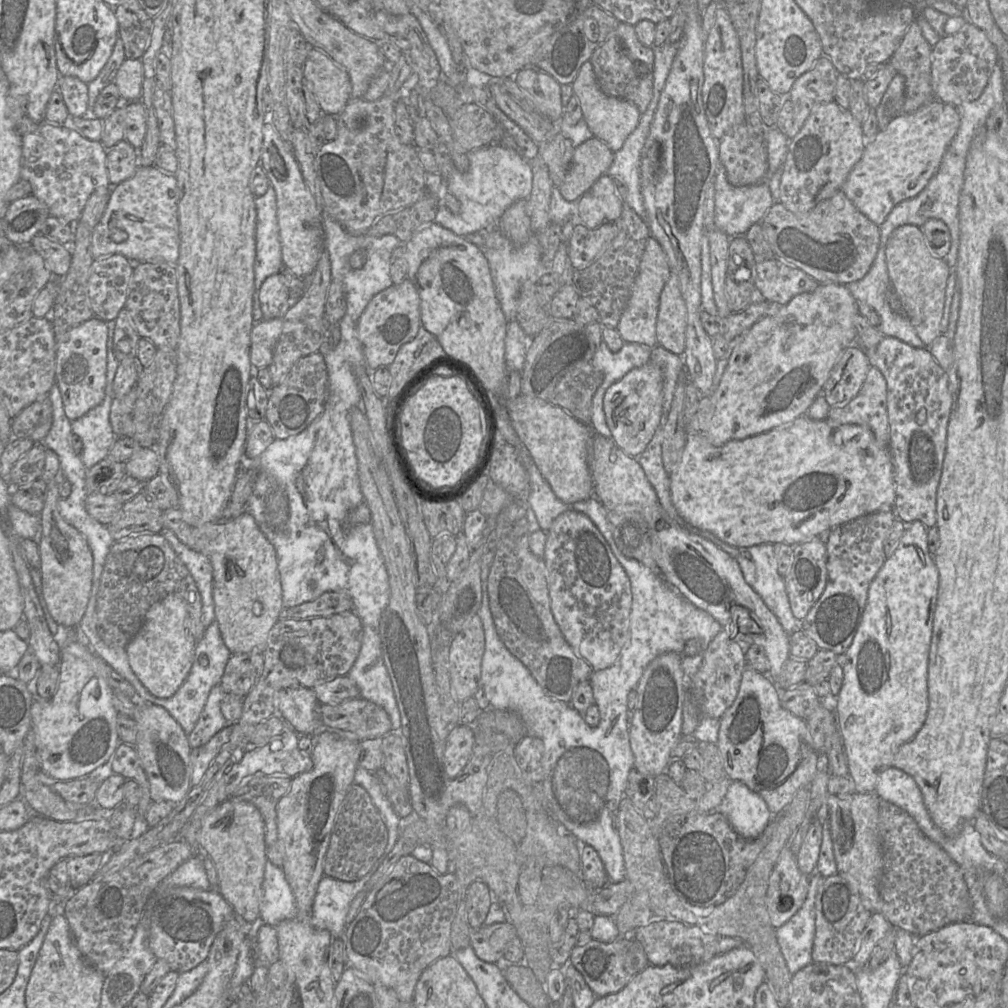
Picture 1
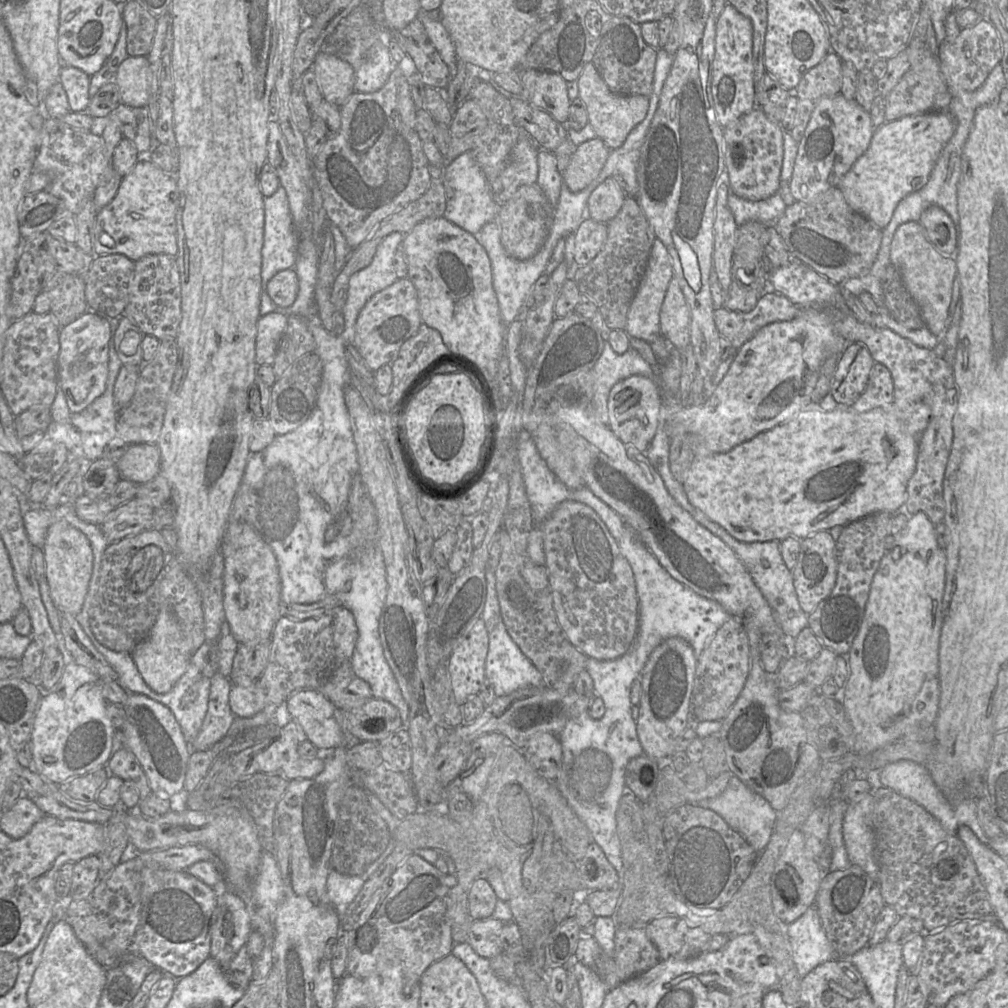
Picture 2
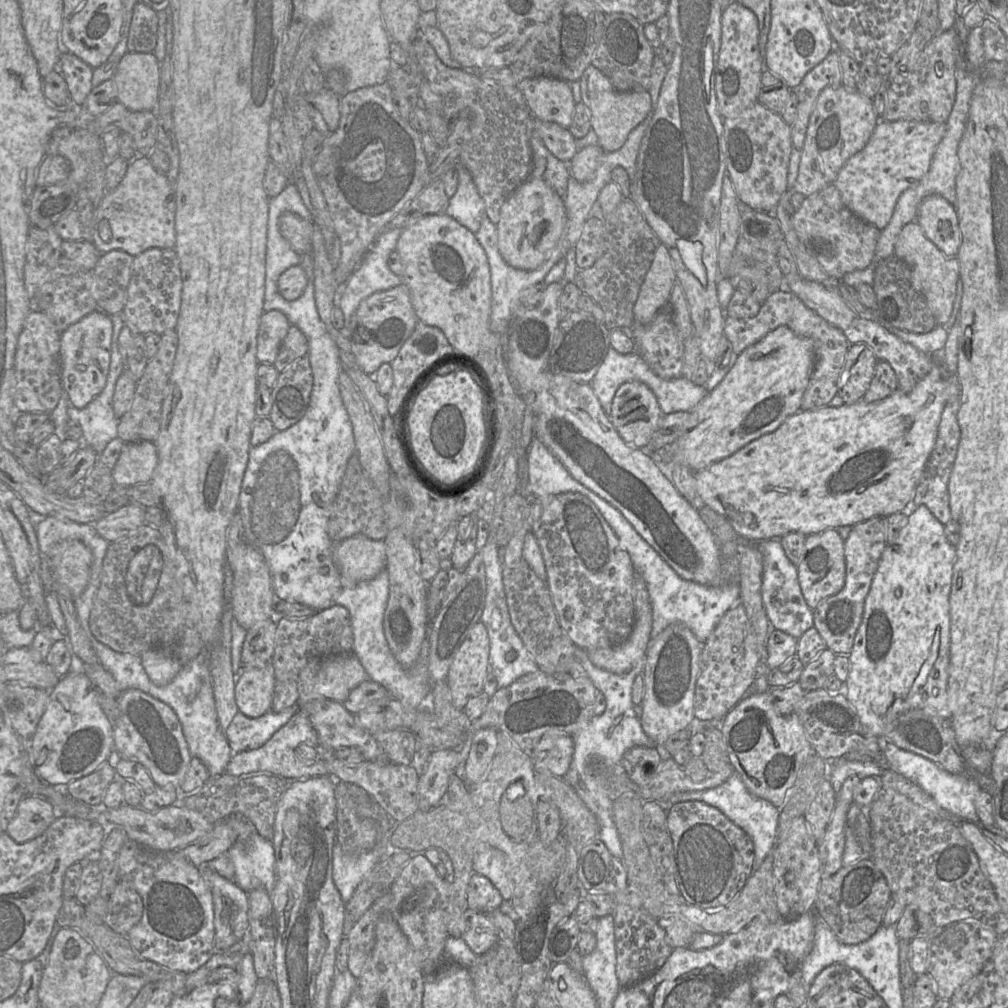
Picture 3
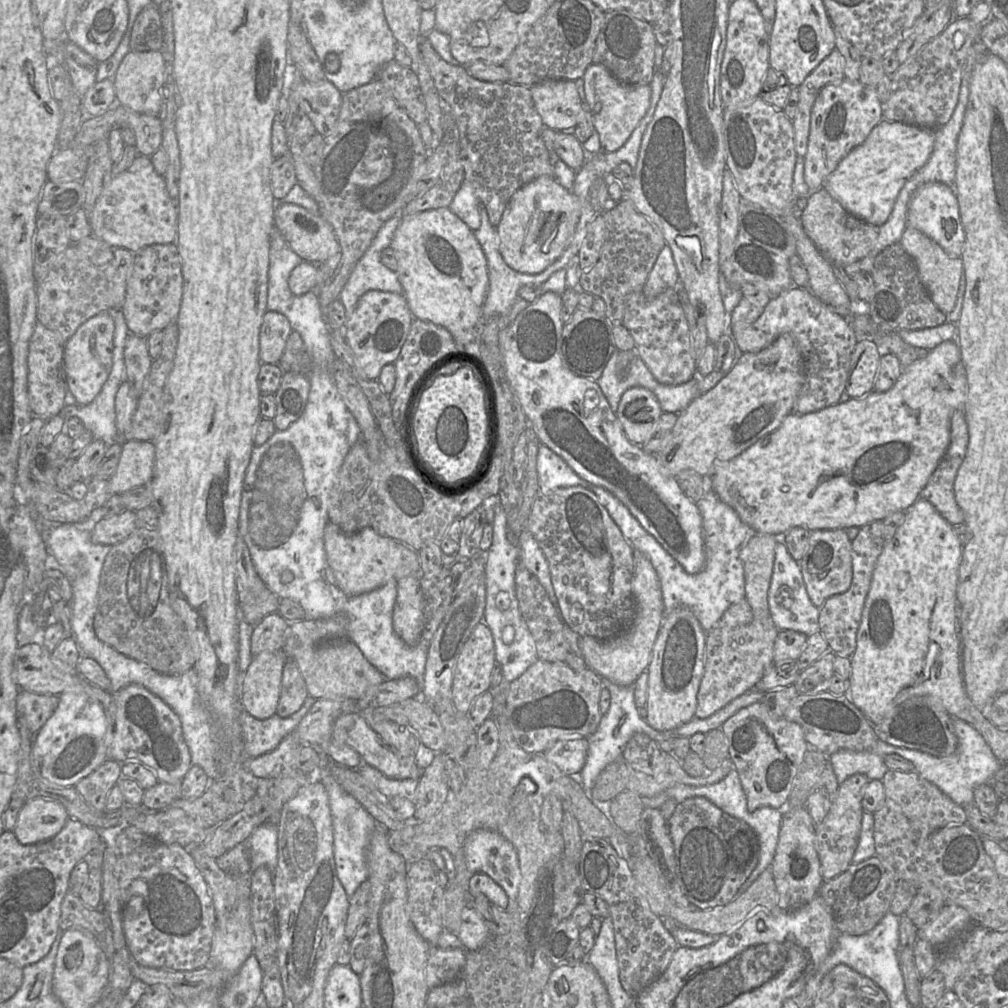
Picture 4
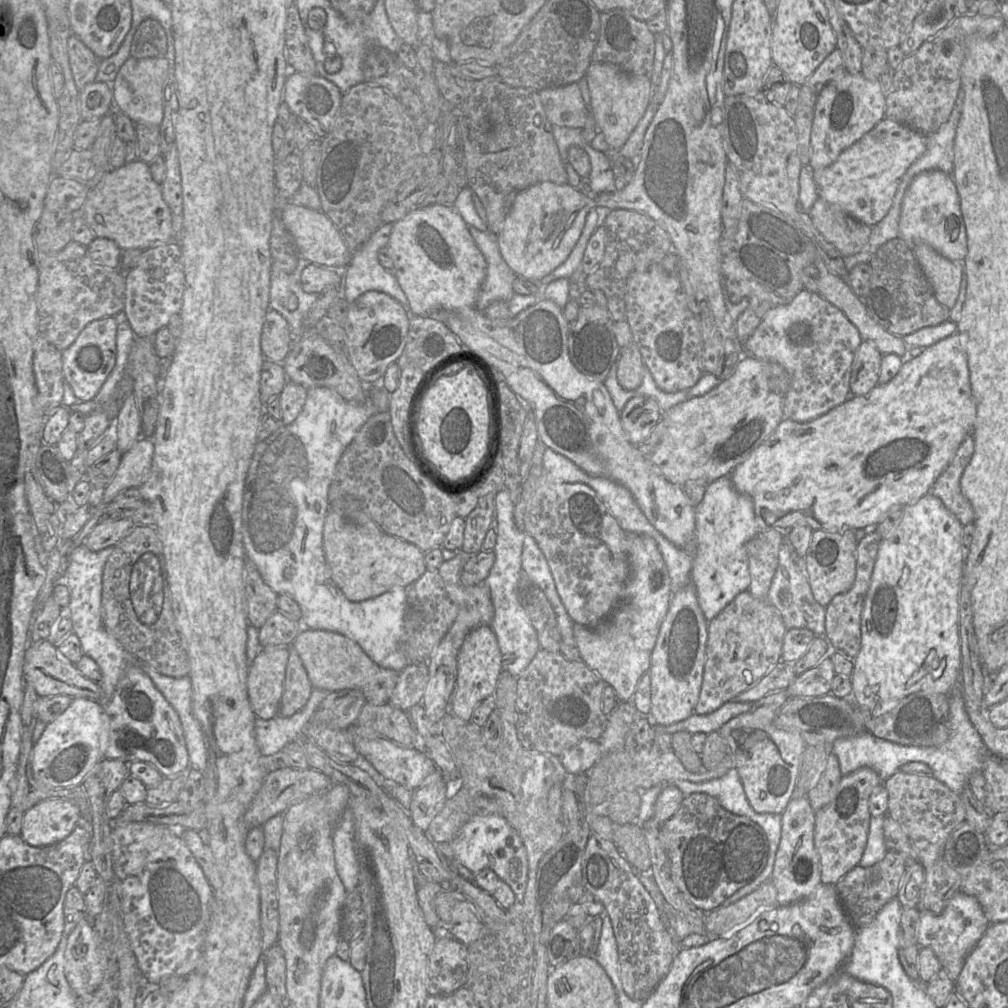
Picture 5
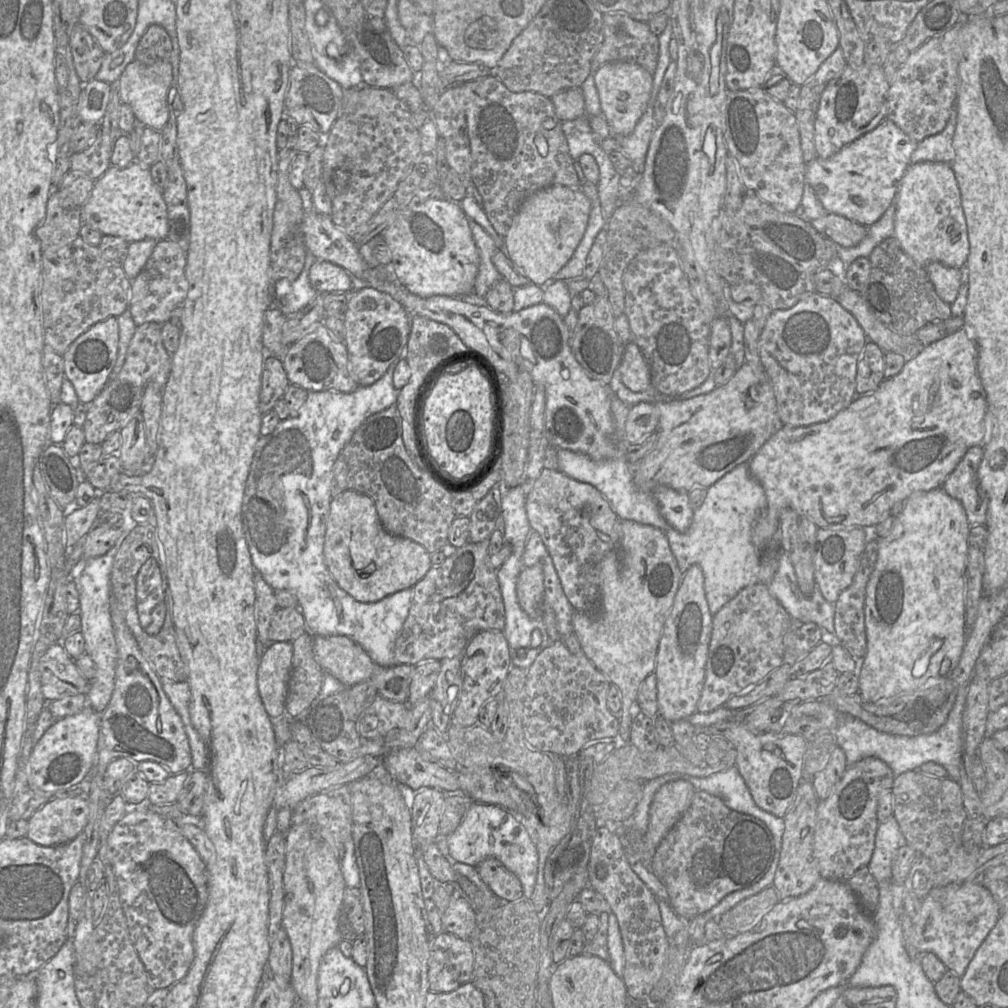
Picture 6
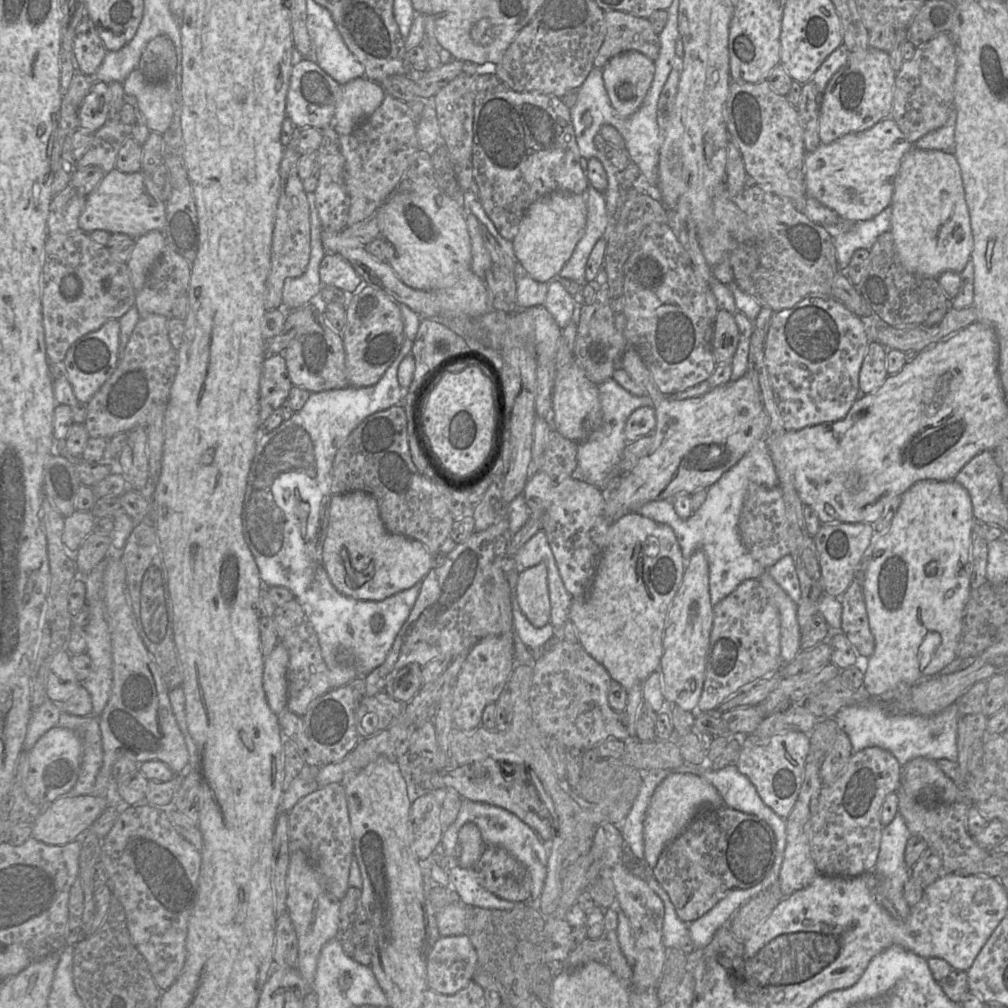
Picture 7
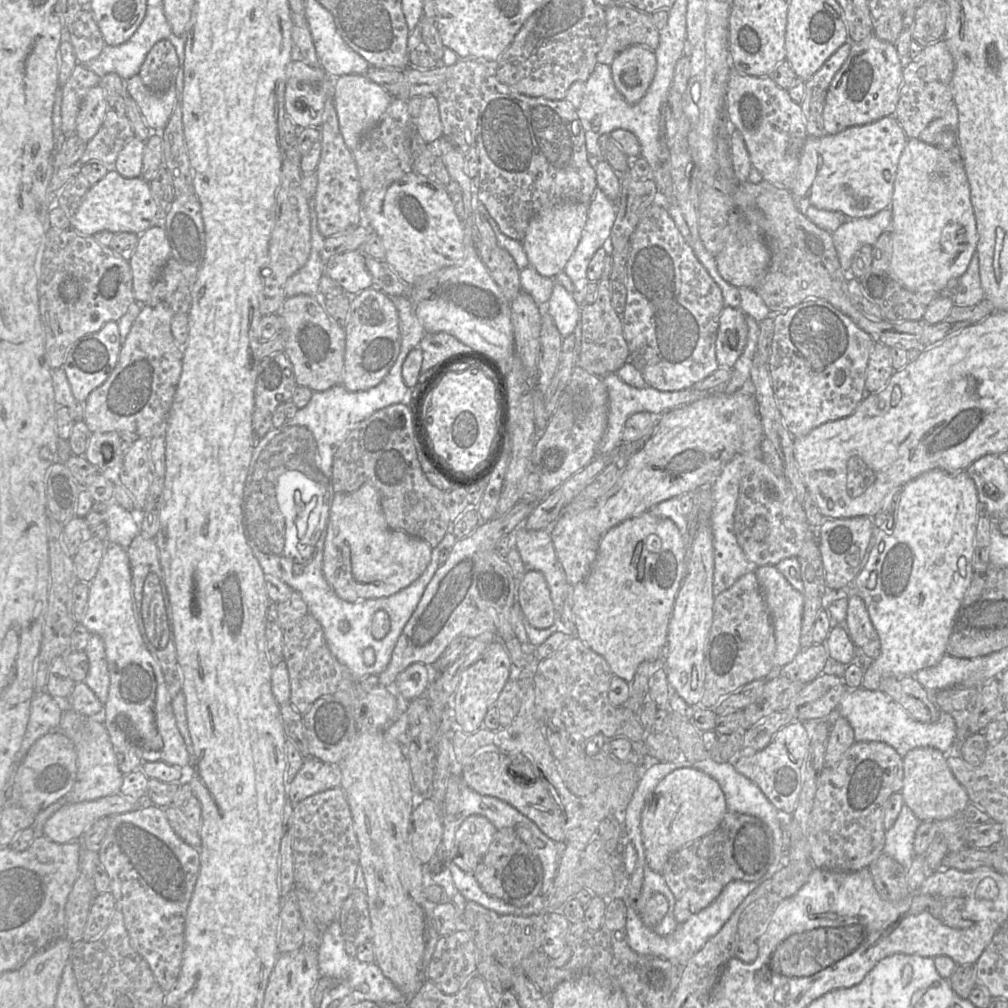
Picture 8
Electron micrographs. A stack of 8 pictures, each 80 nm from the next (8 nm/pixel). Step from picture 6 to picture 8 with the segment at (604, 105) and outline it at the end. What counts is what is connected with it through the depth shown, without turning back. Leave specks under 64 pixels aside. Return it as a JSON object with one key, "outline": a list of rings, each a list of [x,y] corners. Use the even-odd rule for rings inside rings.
{"outline":[[[631,45],[615,56],[610,67],[617,90],[628,103],[635,104],[653,80],[655,53],[645,46]]]}

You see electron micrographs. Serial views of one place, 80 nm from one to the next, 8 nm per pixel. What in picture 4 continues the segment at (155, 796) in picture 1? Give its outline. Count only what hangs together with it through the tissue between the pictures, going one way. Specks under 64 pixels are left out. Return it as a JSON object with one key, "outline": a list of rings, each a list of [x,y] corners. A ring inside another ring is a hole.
{"outline":[[[136,684],[128,685],[113,693],[113,702],[108,758],[119,763],[142,763],[155,773],[159,782],[181,781],[192,764],[177,714],[160,698]]]}

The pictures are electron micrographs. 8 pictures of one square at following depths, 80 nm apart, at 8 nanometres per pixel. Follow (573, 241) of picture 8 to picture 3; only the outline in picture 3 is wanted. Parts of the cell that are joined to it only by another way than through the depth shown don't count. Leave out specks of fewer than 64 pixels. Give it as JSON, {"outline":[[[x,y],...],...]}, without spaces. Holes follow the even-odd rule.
{"outline":[[[529,178],[504,202],[497,223],[498,249],[504,260],[520,270],[534,270],[548,257],[566,223],[564,200],[543,178]]]}

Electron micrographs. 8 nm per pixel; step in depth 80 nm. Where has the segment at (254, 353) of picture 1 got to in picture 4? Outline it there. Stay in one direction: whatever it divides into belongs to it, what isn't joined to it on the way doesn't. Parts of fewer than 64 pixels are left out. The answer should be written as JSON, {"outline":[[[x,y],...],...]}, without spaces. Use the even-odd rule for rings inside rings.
{"outline":[[[268,310],[265,312],[259,334],[261,363],[278,364],[291,332],[290,323],[283,314]]]}

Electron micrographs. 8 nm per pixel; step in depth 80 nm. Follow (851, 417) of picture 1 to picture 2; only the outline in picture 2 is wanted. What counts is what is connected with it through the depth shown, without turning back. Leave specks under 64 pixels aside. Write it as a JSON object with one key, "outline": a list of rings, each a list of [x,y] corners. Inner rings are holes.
{"outline":[[[874,363],[867,387],[851,408],[857,412],[867,412],[879,407],[893,405],[894,384],[890,371],[880,363]]]}

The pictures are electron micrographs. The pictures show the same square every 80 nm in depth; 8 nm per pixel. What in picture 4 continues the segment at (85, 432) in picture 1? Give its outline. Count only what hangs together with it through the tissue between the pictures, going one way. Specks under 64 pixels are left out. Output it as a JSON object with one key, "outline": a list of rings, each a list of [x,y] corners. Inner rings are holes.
{"outline":[[[110,309],[107,312],[110,313],[115,323],[113,362],[109,376],[99,394],[88,405],[77,404],[75,398],[66,387],[64,399],[65,406],[63,408],[62,415],[66,419],[69,417],[78,417],[83,422],[85,429],[92,433],[94,439],[102,440],[106,443],[106,445],[111,445],[115,441],[122,441],[119,440],[119,432],[116,427],[115,396],[121,383],[127,380],[124,362],[124,347],[126,338],[130,334],[130,331],[121,309]]]}

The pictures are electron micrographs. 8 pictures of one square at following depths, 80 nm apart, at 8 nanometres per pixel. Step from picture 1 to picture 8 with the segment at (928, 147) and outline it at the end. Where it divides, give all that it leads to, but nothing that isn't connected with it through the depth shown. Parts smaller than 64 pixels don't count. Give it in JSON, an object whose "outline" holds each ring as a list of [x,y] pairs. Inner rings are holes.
{"outline":[[[894,115],[835,135],[807,136],[790,191],[806,205],[841,212],[847,219],[873,216],[891,207],[898,162],[907,142]]]}

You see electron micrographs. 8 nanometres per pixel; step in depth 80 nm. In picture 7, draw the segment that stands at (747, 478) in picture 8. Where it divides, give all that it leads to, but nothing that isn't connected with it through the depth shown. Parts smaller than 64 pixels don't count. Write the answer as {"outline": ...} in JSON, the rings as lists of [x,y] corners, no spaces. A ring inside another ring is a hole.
{"outline":[[[754,482],[750,483],[738,521],[738,533],[742,544],[764,569],[790,555],[789,528],[781,487],[778,485],[767,488]]]}

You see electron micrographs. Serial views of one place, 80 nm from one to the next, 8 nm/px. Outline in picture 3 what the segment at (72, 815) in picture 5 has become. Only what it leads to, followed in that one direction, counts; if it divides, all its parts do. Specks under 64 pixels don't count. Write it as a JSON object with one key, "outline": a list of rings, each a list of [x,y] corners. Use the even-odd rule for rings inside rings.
{"outline":[[[25,795],[18,804],[15,816],[6,822],[4,831],[16,843],[24,843],[43,834],[57,815],[49,801]]]}

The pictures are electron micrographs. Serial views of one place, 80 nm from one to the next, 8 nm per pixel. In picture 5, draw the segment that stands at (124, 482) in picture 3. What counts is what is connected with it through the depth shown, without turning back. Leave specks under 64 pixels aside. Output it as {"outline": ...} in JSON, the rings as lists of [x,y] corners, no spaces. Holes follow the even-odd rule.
{"outline":[[[142,436],[122,454],[119,467],[104,489],[103,503],[109,504],[122,491],[138,488],[147,478],[154,456],[152,438]]]}

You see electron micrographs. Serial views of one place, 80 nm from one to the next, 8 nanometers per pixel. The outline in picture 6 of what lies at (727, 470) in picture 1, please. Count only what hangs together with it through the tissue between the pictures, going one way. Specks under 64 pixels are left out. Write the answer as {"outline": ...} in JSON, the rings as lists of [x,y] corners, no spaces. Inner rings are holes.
{"outline":[[[964,328],[924,347],[914,359],[905,363],[900,373],[892,378],[884,379],[876,390],[853,400],[846,408],[833,418],[809,426],[791,427],[782,425],[749,460],[750,474],[761,484],[765,491],[767,511],[777,514],[786,508],[795,510],[799,516],[805,516],[818,528],[843,530],[856,527],[876,526],[887,515],[897,502],[905,502],[912,494],[940,488],[946,478],[953,472],[967,450],[981,445],[985,436],[985,414],[987,402],[977,372],[977,346],[969,338]]]}

